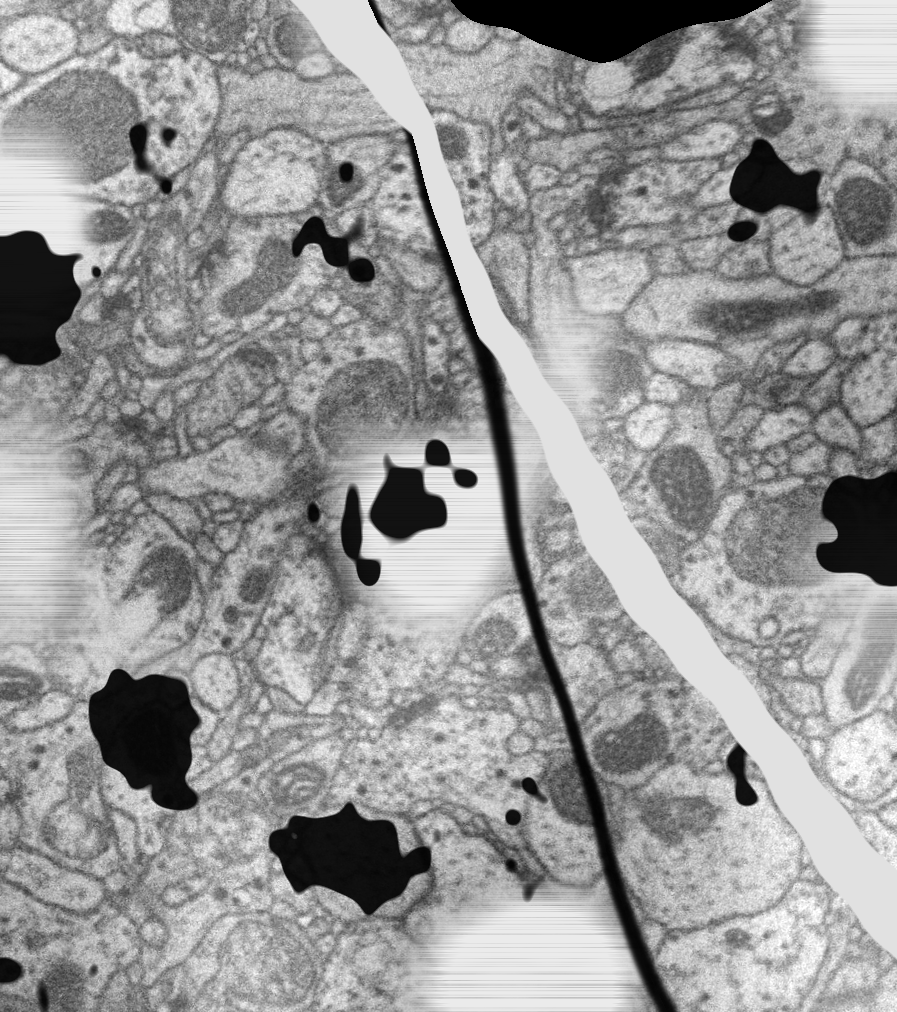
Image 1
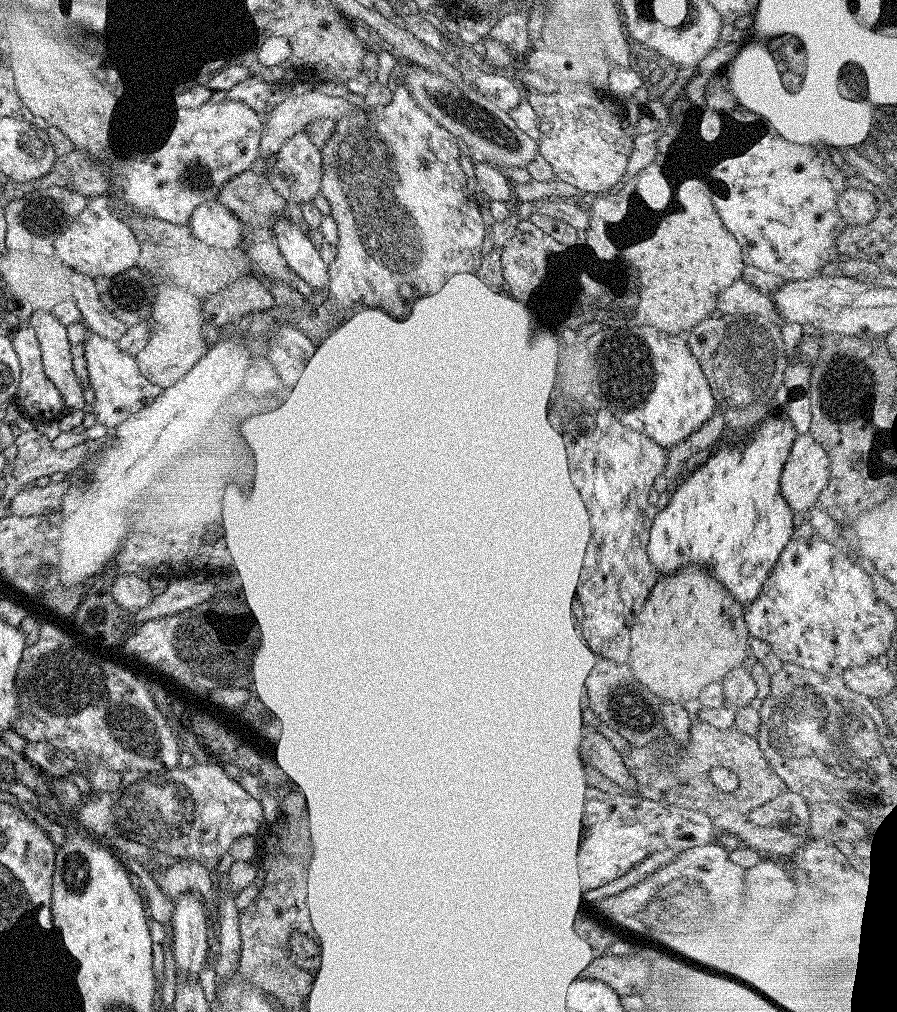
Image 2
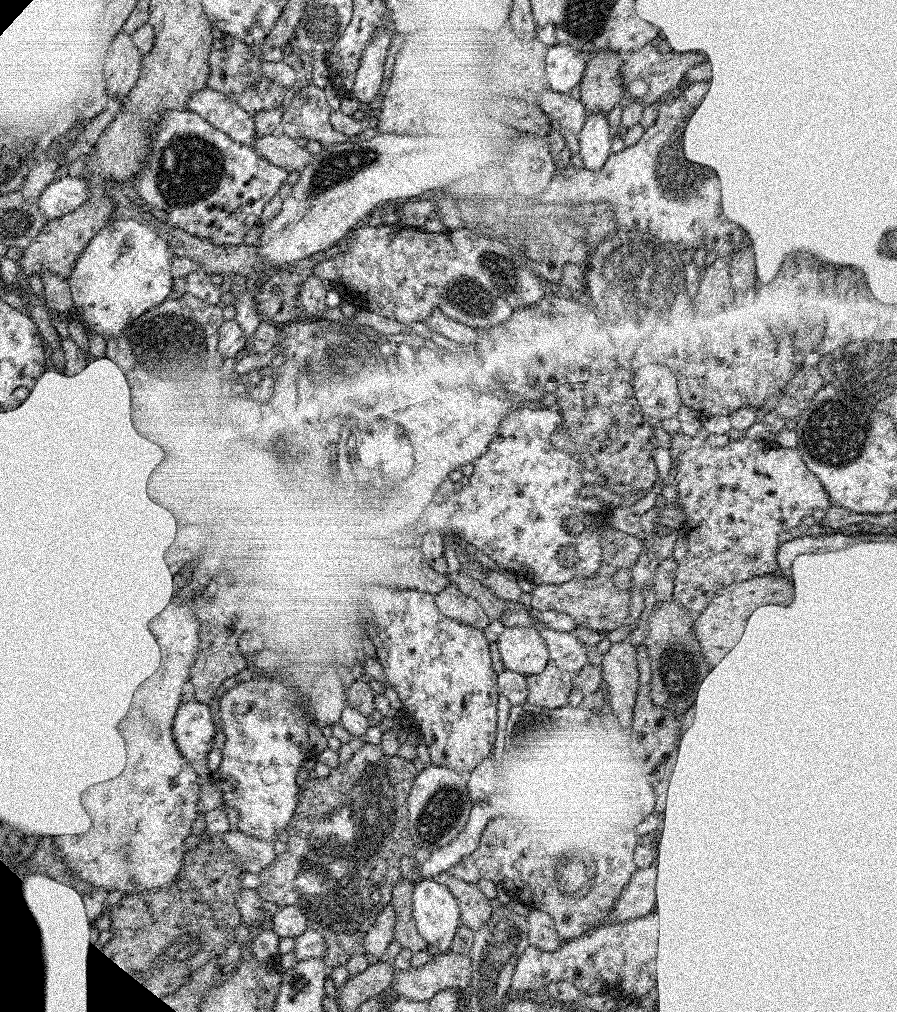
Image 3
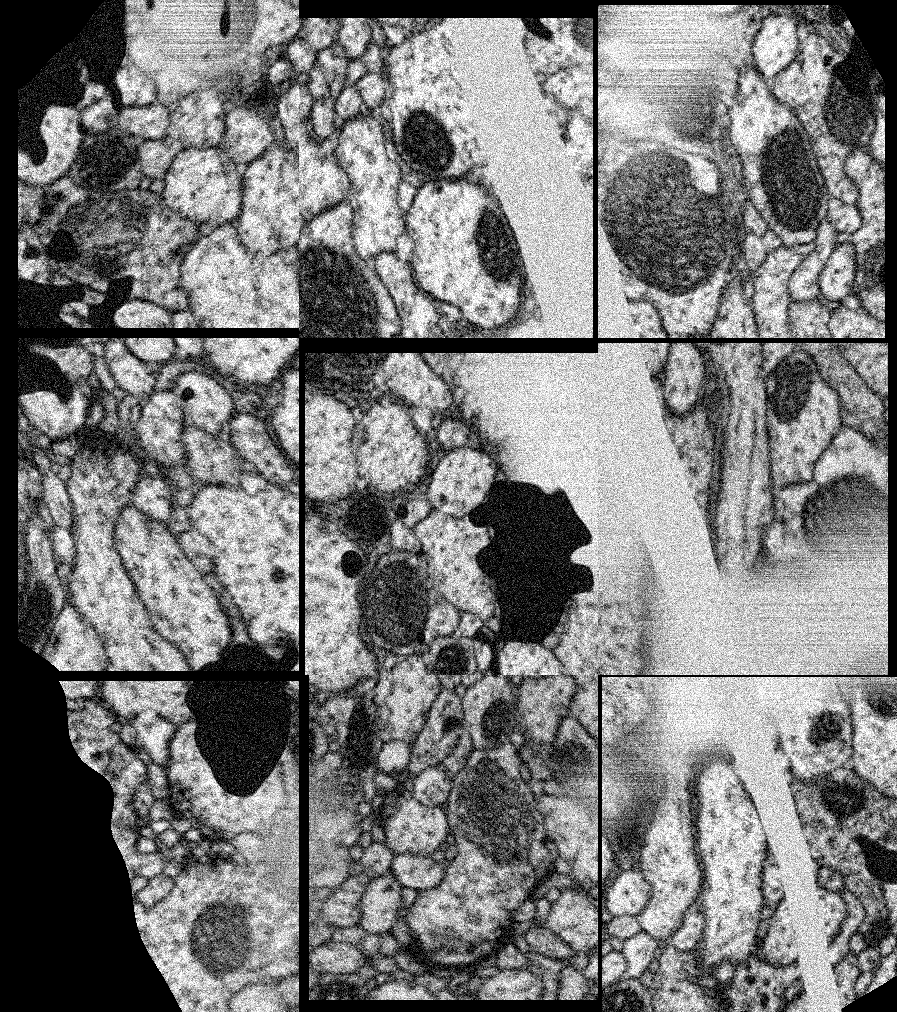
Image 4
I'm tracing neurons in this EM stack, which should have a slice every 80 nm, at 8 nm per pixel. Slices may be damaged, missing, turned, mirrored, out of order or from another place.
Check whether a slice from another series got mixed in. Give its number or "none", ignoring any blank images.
4

